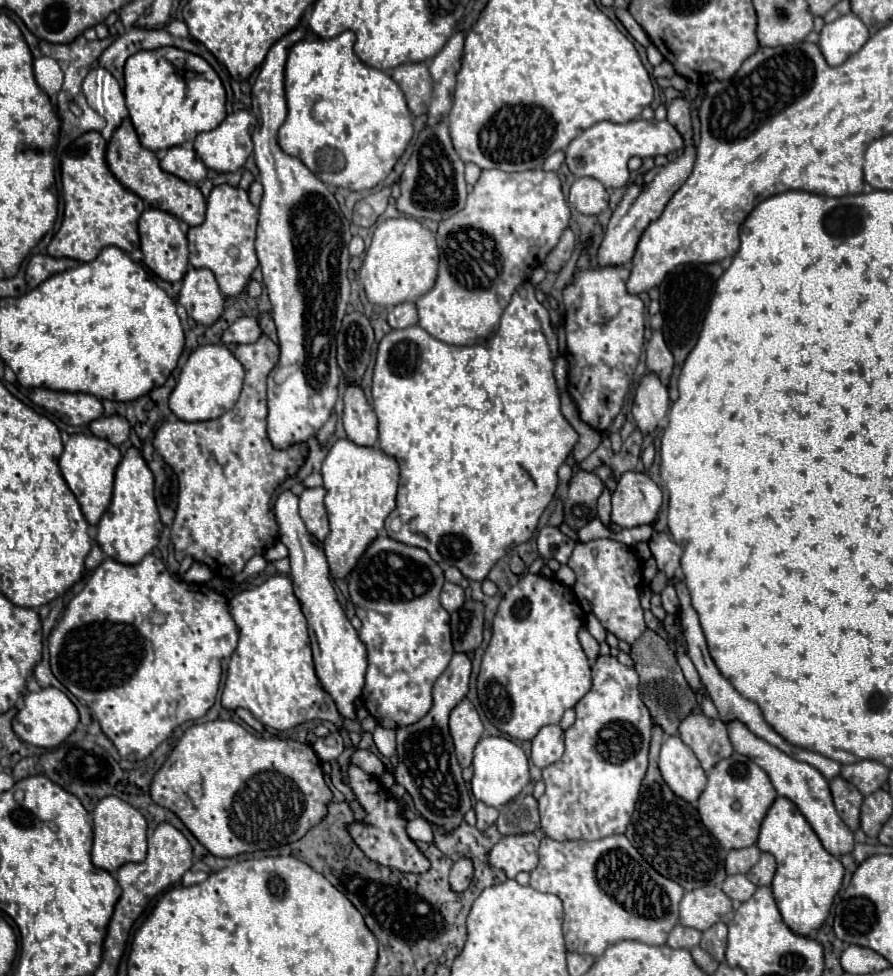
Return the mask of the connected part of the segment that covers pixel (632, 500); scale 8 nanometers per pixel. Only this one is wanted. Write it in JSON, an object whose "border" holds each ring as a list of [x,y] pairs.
{"border":[[[624,472],[612,492],[612,522],[620,528],[652,524],[662,504],[662,490],[642,472]]]}

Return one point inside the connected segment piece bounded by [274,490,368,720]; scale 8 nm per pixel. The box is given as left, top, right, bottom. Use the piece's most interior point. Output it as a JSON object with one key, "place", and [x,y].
{"place":[340,656]}

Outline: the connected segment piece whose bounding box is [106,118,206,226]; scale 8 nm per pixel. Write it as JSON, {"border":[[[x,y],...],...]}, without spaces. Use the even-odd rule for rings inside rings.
{"border":[[[128,118],[120,124],[120,128],[114,132],[112,140],[108,142],[106,160],[108,160],[110,170],[118,178],[118,182],[124,184],[124,188],[134,192],[136,196],[140,196],[142,200],[146,200],[152,208],[164,210],[164,212],[172,214],[174,218],[186,222],[188,226],[200,226],[204,222],[204,218],[206,218],[206,198],[202,196],[200,188],[180,180],[178,176],[172,176],[172,174],[164,172],[158,164],[156,154],[142,148],[142,144],[138,142],[134,126]]]}

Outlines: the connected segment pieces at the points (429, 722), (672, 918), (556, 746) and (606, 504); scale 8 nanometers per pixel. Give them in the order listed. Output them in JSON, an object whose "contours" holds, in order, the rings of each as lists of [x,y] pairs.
{"contours":[[[[454,654],[446,672],[436,680],[432,696],[434,704],[430,712],[414,722],[412,726],[398,728],[398,766],[394,770],[394,778],[398,784],[406,788],[412,796],[412,802],[418,814],[446,832],[458,828],[464,820],[464,814],[472,808],[470,790],[462,778],[462,768],[454,754],[454,744],[448,730],[448,716],[452,708],[462,702],[468,694],[468,678],[470,678],[472,664],[466,654]]],[[[622,834],[606,836],[596,842],[586,840],[566,840],[556,842],[550,838],[542,838],[540,848],[540,862],[530,872],[530,886],[538,892],[556,894],[564,902],[564,938],[568,952],[602,956],[602,952],[620,942],[620,940],[638,940],[644,944],[666,944],[670,930],[678,924],[678,906],[684,896],[684,888],[660,876],[630,844],[630,840]]],[[[544,726],[532,740],[530,760],[538,768],[546,768],[558,762],[564,754],[564,732],[560,726]]],[[[604,490],[598,500],[598,518],[606,528],[610,528],[612,522],[610,522],[610,492],[608,490]]]]}

